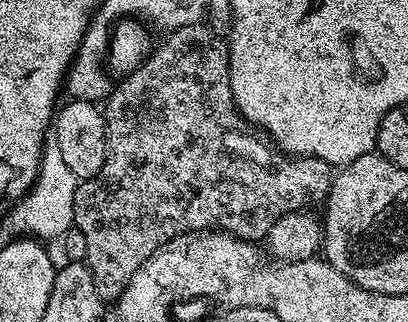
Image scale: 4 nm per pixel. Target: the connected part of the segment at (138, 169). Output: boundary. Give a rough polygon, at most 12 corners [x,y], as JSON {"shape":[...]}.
{"shape":[[168,34],[103,105],[73,223],[102,301],[170,235],[254,243],[334,166],[240,129],[229,42]]}

